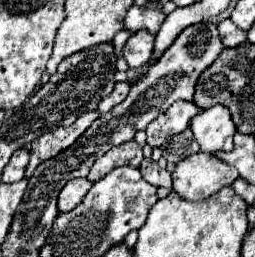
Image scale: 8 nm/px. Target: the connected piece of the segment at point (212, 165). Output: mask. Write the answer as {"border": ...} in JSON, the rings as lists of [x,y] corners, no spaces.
{"border":[[[197,152],[181,160],[173,172],[173,192],[185,200],[205,200],[223,186],[231,186],[237,170],[211,154]]]}

